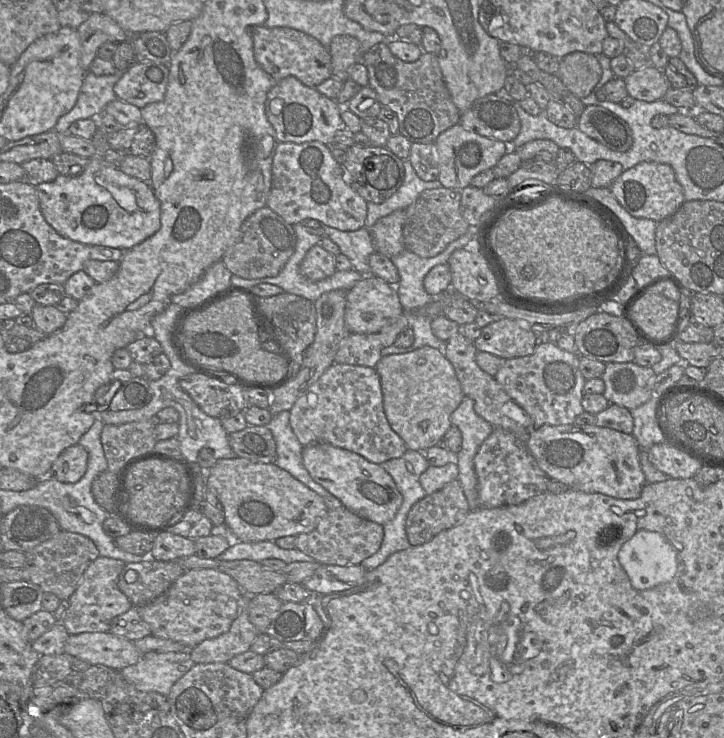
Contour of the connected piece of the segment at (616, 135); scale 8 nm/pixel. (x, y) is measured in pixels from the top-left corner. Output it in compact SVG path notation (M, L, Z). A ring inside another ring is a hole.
M598 104L585 106L577 119L577 128L615 152L626 152L633 145L633 135L629 125Z

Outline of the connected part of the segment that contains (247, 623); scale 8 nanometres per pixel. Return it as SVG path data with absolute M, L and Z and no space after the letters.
M243 594L239 599L237 616L227 632L206 639L190 650L191 659L195 664L228 663L234 656L250 649L260 634L249 619L250 597Z

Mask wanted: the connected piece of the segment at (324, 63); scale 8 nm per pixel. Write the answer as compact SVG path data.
M265 25L253 26L251 35L256 62L275 81L293 76L304 85L315 88L332 77L330 54L314 37L292 28L269 28Z

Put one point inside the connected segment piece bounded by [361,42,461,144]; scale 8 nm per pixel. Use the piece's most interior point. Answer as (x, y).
(416, 92)

